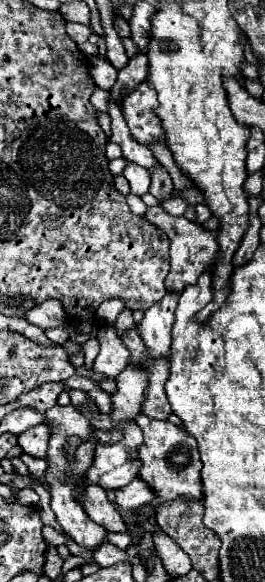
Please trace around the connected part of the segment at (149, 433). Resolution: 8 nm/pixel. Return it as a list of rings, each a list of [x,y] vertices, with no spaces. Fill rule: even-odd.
[[[139,414],[135,424],[141,428],[143,432],[143,444],[137,446],[139,452],[139,460],[141,460],[141,468],[139,468],[139,478],[143,482],[149,484],[149,488],[155,492],[155,500],[147,506],[143,506],[141,510],[137,510],[137,514],[141,518],[149,518],[149,514],[153,514],[153,510],[157,510],[163,502],[167,500],[175,500],[175,498],[185,498],[185,500],[201,500],[203,492],[201,492],[201,460],[199,460],[199,452],[197,452],[197,442],[193,438],[189,438],[189,434],[167,422],[167,420],[155,420],[149,418],[145,414]]]

